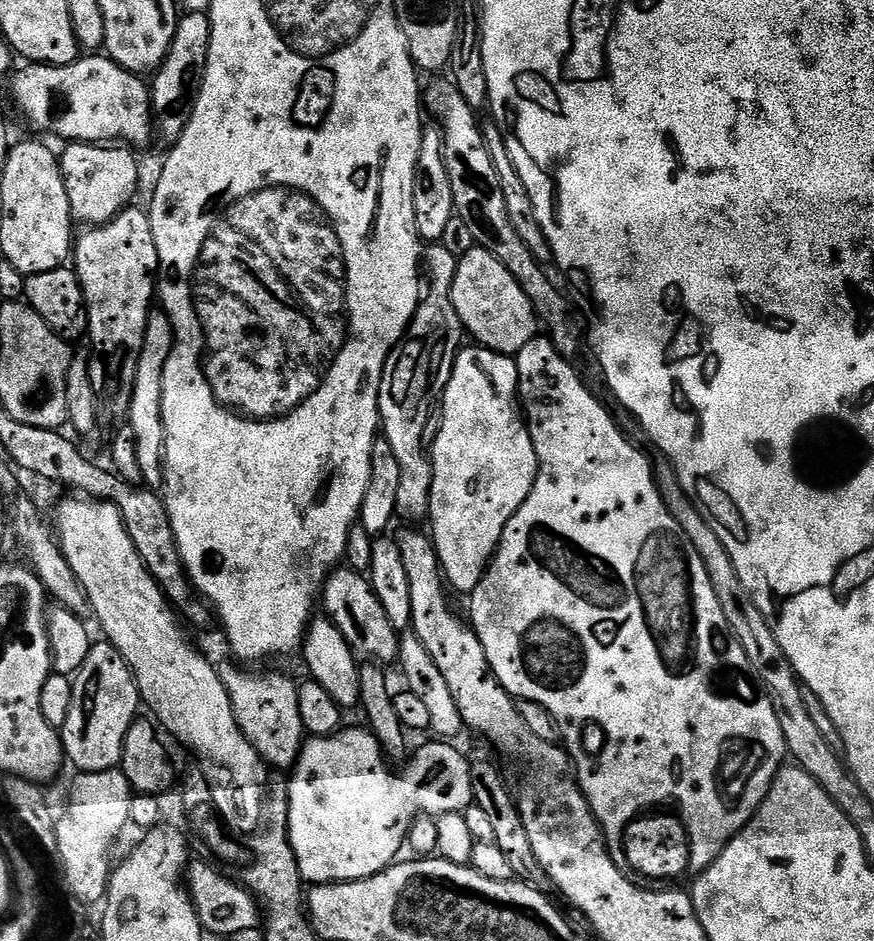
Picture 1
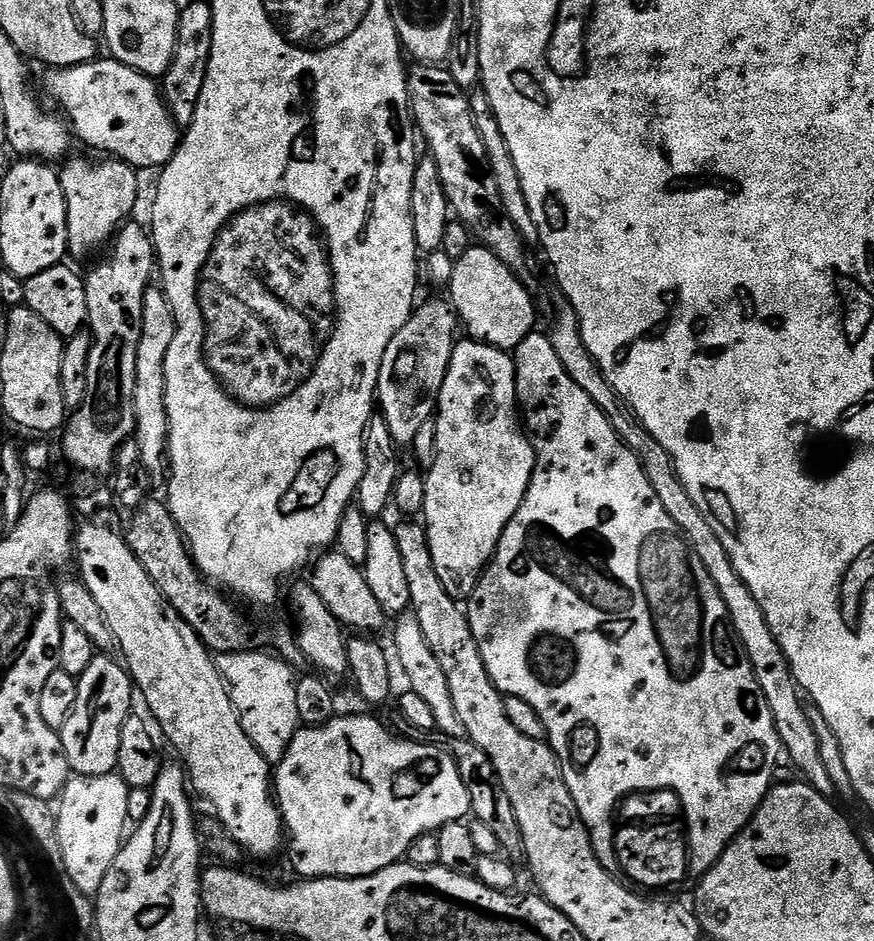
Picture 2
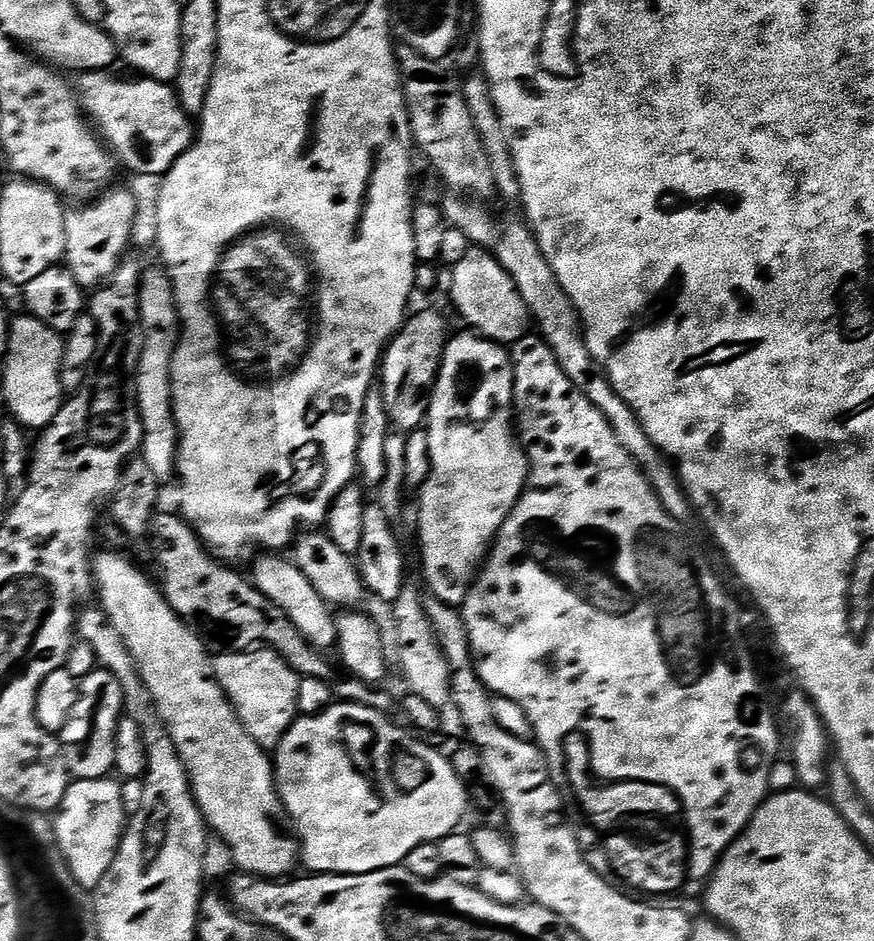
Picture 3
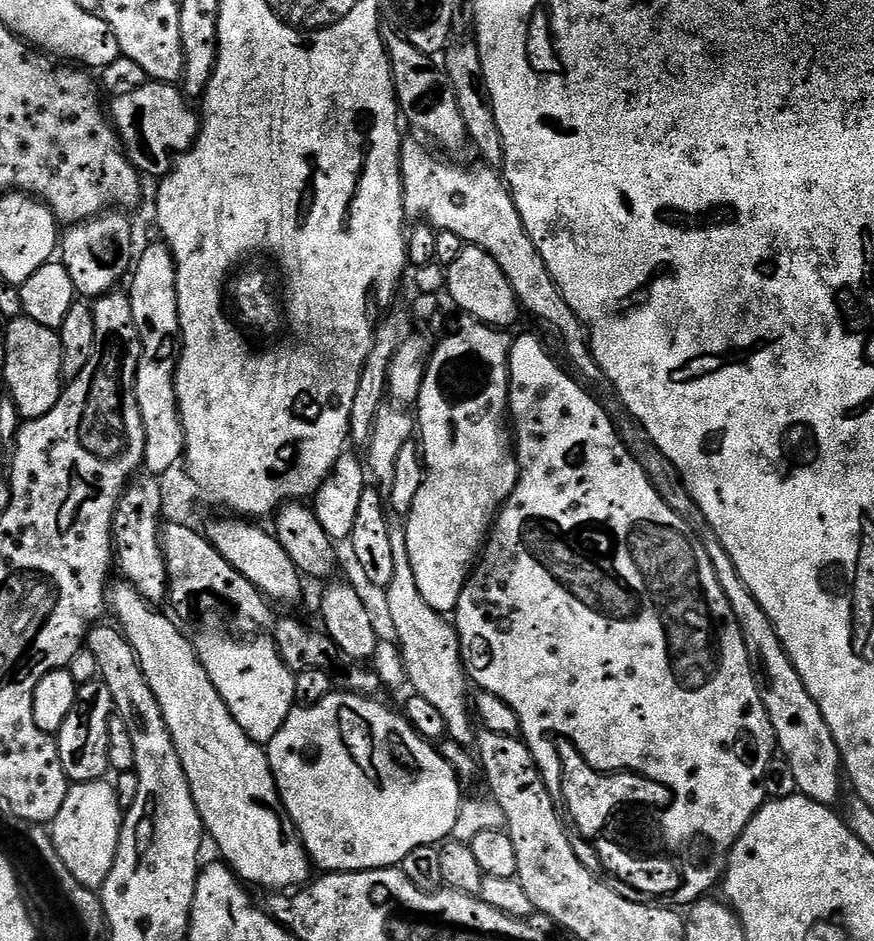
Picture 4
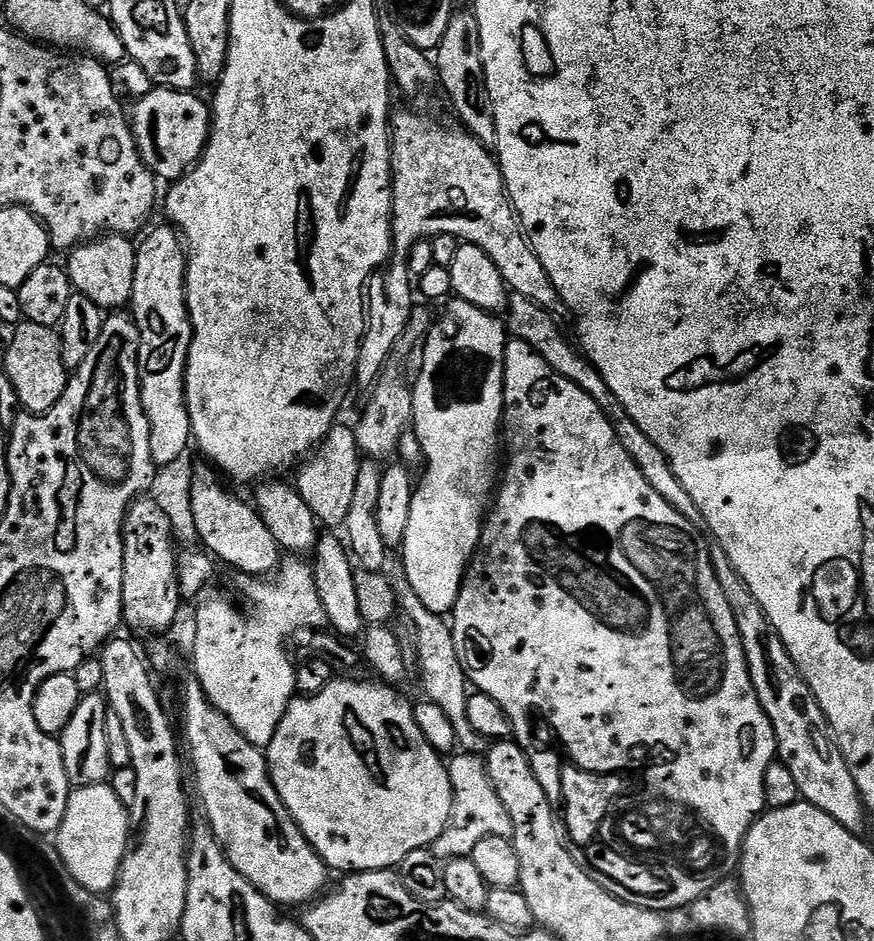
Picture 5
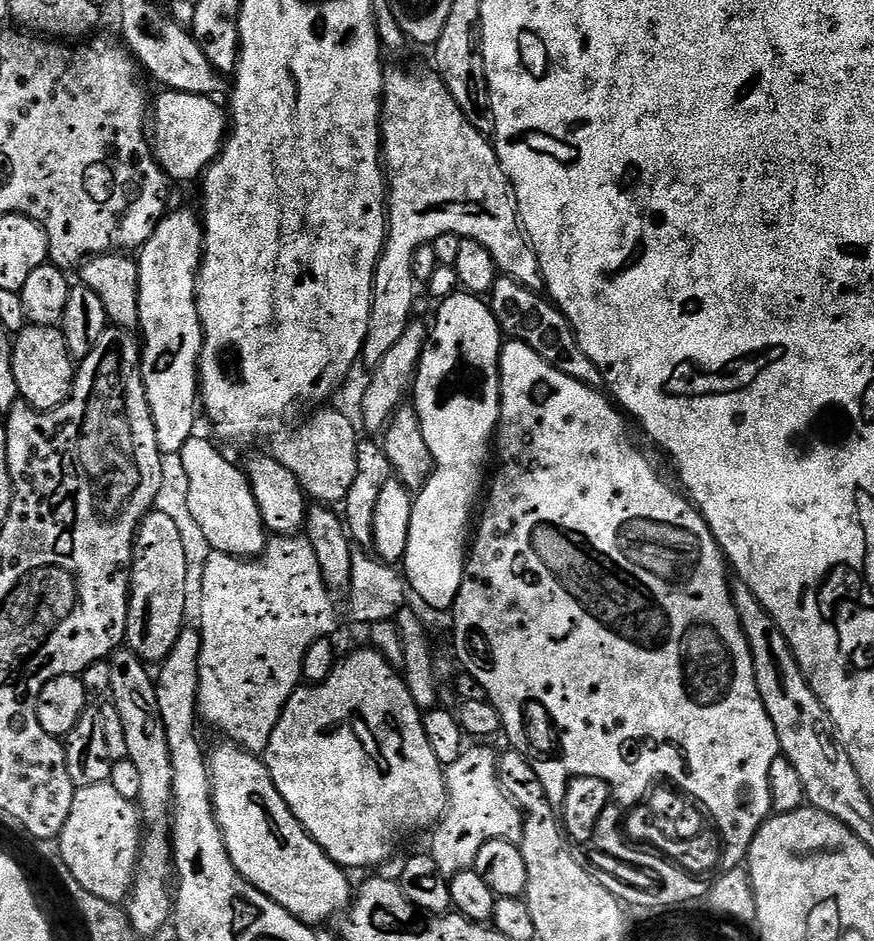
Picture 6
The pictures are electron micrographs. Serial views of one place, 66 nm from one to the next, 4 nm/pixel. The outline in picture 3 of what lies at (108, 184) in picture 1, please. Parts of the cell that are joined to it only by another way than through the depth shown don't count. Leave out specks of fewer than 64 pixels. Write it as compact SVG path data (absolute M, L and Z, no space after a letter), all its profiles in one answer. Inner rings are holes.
M109 187L100 193L91 202L84 202L81 208L76 208L67 213L64 218L64 243L63 263L70 274L74 274L76 281L85 290L95 290L116 273L118 266L129 255L128 243L132 240L132 227L136 224L136 196L128 188Z

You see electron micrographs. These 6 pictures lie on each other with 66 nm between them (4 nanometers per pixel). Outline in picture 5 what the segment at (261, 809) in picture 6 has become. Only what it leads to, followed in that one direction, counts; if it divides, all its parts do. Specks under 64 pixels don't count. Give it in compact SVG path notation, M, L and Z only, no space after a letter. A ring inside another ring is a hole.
M195 678L189 680L189 684L184 688L184 732L182 728L182 740L183 743L184 740L188 743L188 748L192 751L192 768L196 771L196 788L200 791L200 800L204 803L205 814L208 815L208 817L206 817L208 827L212 829L212 833L216 836L217 840L220 841L220 846L228 856L228 861L230 861L263 896L268 897L273 904L277 906L285 906L284 904L307 905L309 902L317 899L317 897L329 887L328 875L330 875L330 869L328 865L325 864L324 859L313 850L308 839L302 834L302 830L296 825L295 818L288 813L288 807L282 802L282 798L278 794L274 782L268 776L268 761L265 753L261 751L261 749L253 746L251 742L232 725L230 718L226 718L226 714L222 714L213 706L208 695L202 690L199 680Z

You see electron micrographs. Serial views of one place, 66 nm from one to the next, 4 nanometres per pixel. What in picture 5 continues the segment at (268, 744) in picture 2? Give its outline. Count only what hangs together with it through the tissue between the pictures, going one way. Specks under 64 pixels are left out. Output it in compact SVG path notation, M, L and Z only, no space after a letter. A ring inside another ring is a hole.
M285 559L271 578L249 579L244 588L244 596L248 599L245 612L239 612L228 600L208 600L196 612L196 637L192 640L195 679L199 680L213 706L226 714L232 725L261 750L267 749L274 738L274 730L278 730L278 722L282 722L288 704L297 695L296 664L288 657L290 641L303 628L320 630L326 624L322 598L318 598L318 586L312 573L313 565L304 560L307 559Z

